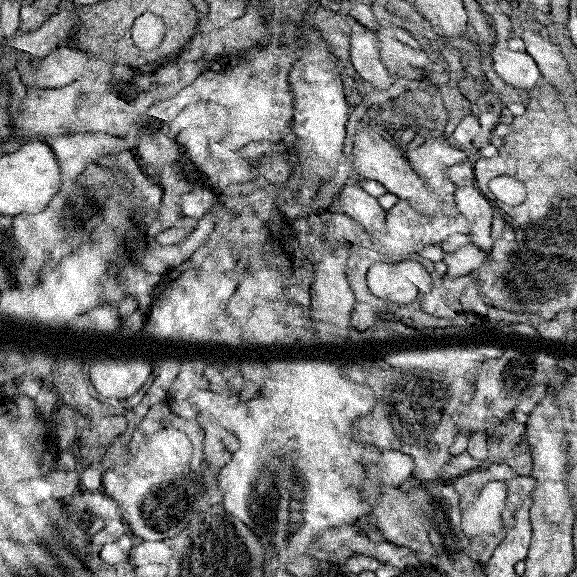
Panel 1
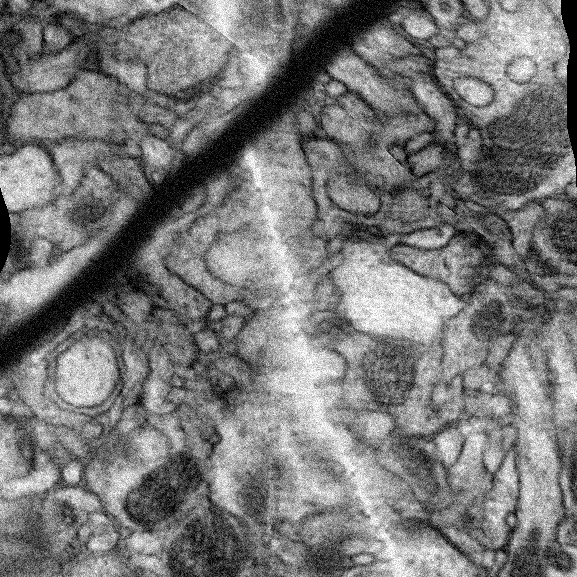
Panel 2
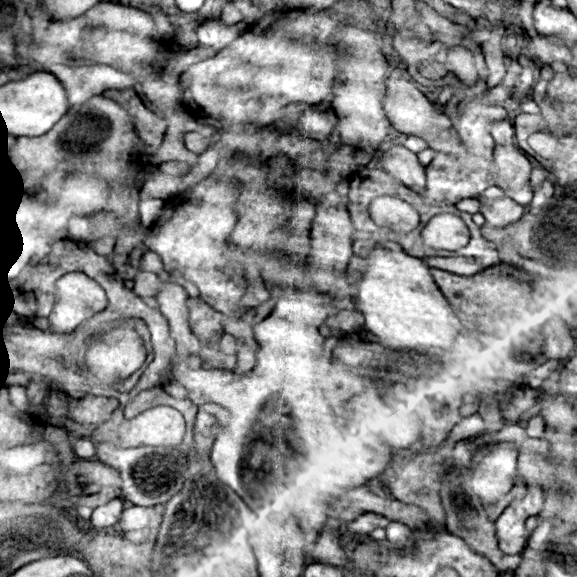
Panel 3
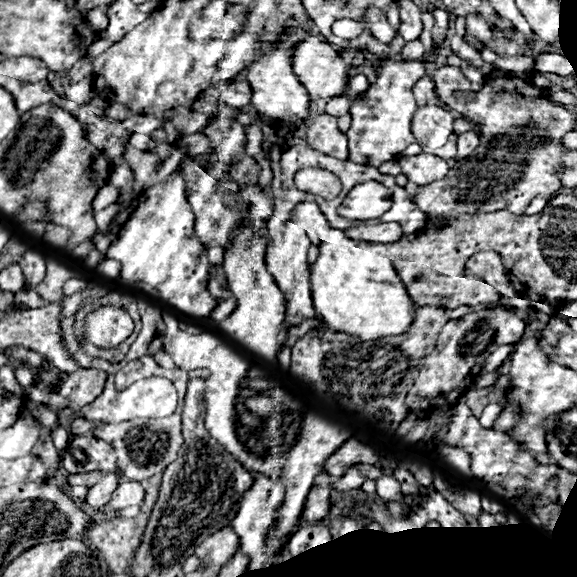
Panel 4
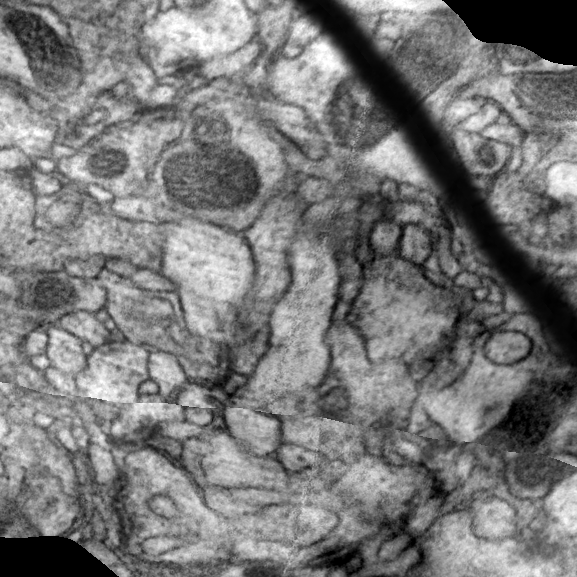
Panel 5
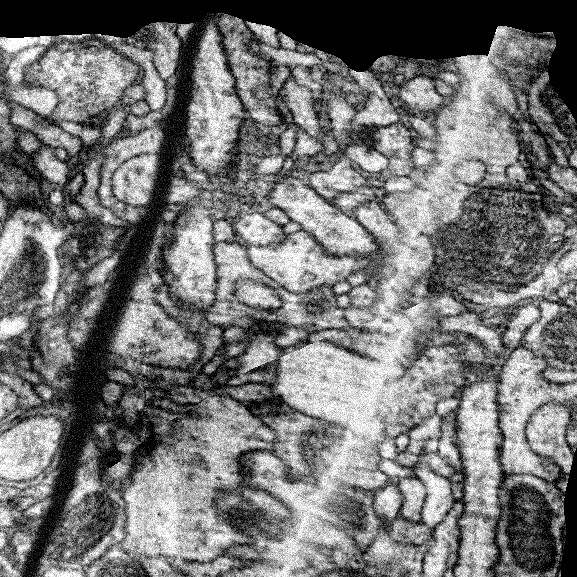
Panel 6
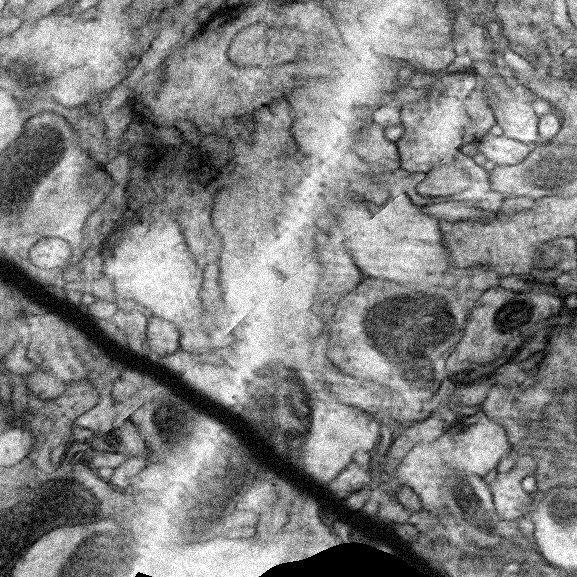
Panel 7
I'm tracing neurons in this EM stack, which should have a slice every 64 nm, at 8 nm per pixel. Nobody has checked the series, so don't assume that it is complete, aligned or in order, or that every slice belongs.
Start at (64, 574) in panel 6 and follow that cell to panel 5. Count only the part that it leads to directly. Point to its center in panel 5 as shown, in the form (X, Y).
(461, 108)

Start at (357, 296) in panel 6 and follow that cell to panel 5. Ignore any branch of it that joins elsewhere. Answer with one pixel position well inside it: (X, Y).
(84, 325)

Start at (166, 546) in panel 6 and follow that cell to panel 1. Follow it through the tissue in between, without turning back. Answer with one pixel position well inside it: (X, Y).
(299, 469)

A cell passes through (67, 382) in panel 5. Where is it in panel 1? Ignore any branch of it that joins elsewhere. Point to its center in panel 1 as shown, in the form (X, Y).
(461, 175)

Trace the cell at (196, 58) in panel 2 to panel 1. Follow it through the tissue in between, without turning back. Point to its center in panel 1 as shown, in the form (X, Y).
(106, 29)

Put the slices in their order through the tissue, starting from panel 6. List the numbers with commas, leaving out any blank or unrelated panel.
6, 2, 1, 3, 4, 7, 5

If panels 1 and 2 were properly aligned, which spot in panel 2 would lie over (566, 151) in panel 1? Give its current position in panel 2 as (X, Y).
(533, 54)

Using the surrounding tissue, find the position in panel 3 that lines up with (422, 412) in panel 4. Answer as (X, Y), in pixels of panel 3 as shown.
(475, 406)

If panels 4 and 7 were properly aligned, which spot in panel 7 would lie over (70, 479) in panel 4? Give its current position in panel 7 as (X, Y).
(96, 460)

